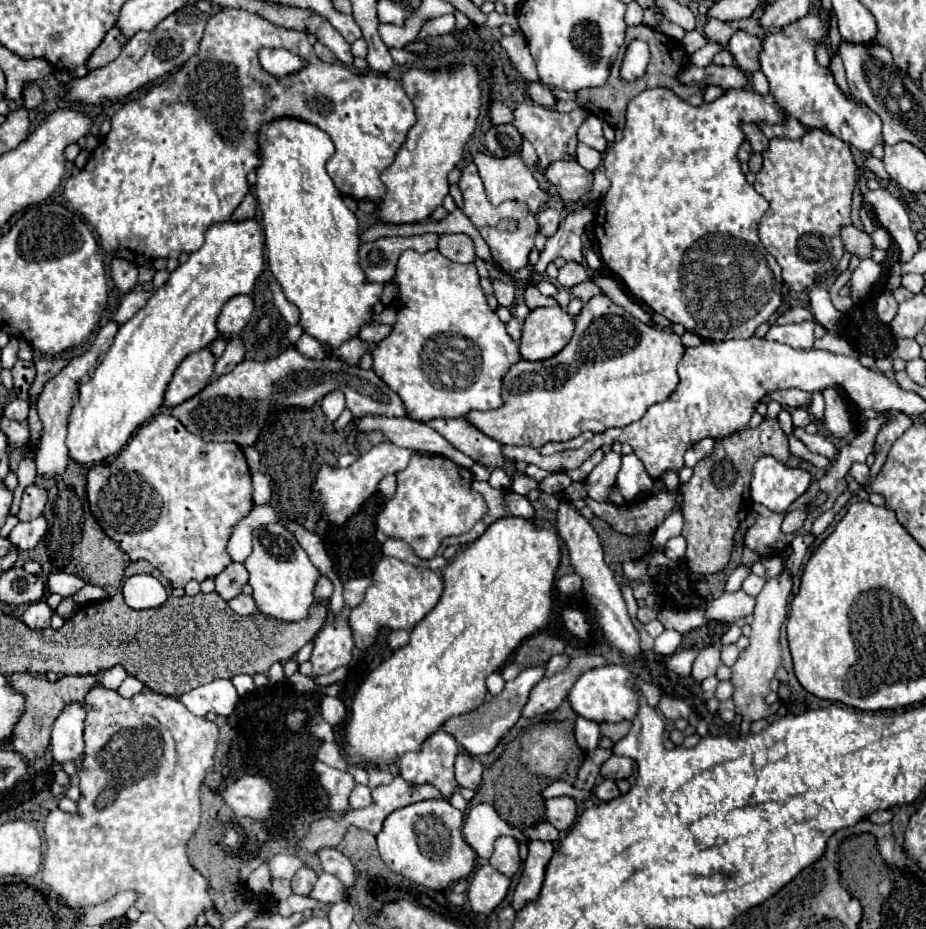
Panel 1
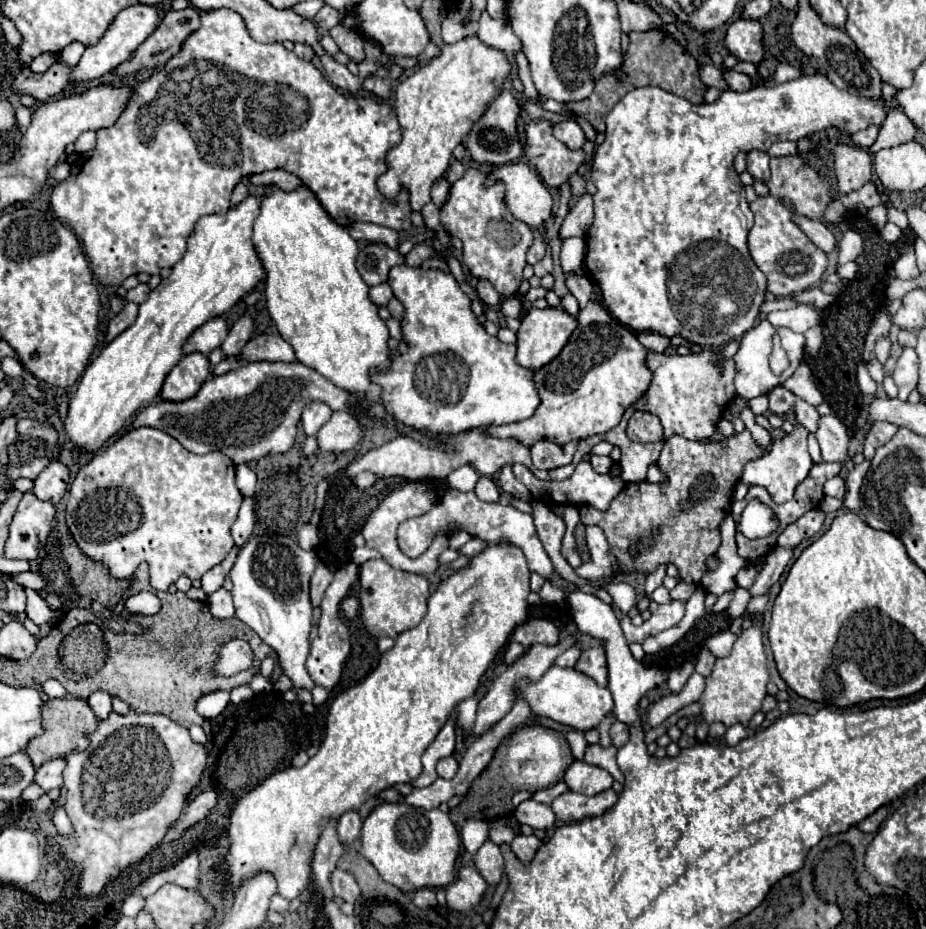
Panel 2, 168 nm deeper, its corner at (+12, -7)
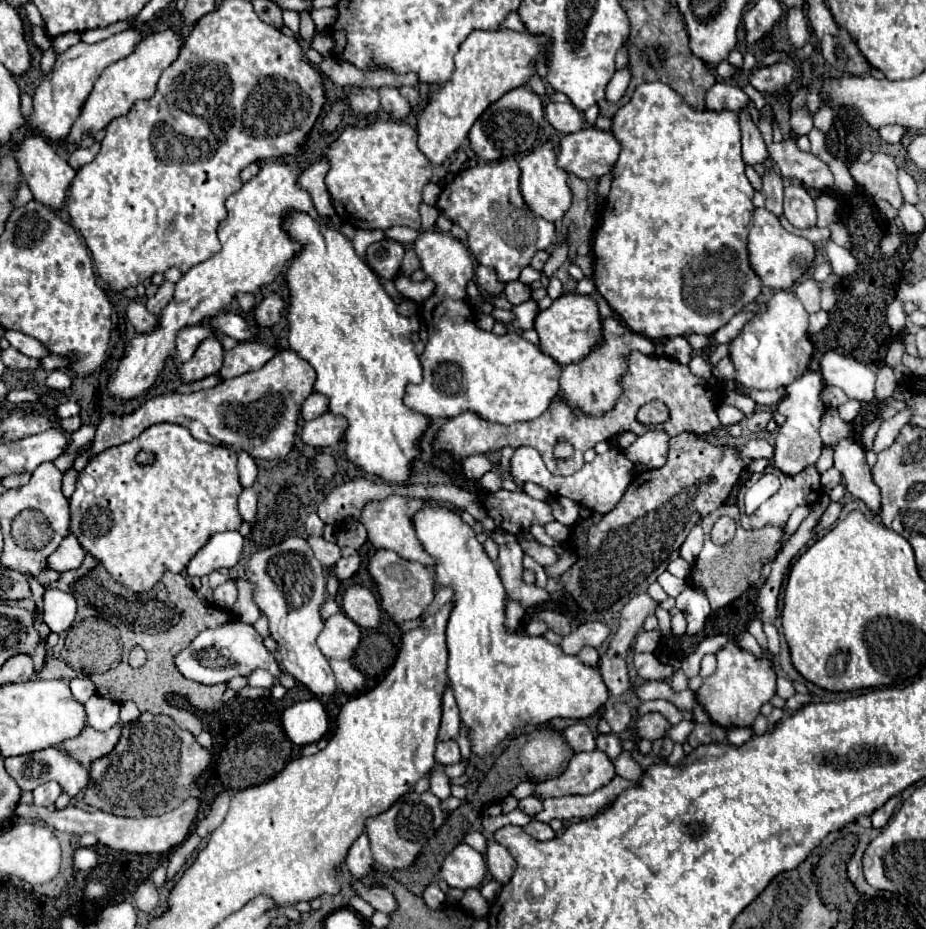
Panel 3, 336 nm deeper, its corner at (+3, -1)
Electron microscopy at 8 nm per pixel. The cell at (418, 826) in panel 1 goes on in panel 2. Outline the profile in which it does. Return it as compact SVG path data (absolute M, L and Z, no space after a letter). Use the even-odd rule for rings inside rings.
M378 804L362 828L360 854L374 864L380 876L396 884L402 892L414 892L424 886L448 886L454 880L454 862L460 850L460 836L448 814L440 808L424 810L408 804Z

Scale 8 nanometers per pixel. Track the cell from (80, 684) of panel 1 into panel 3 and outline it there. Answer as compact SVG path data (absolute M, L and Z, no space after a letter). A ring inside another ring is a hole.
M85 726L85 730L81 730L81 734L77 738L69 738L61 744L61 748L75 758L79 764L89 766L89 762L109 754L109 750L113 750L113 746L117 744L117 738L121 734L121 728L111 728L107 732L99 732L93 730L91 726Z

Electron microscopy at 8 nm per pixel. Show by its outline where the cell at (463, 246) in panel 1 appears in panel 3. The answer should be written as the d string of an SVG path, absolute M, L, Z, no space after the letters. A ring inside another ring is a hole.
M407 250L407 252L405 252L405 258L403 258L403 264L401 264L403 274L405 274L405 276L411 276L411 272L415 272L419 266L421 266L421 262L419 262L415 250Z

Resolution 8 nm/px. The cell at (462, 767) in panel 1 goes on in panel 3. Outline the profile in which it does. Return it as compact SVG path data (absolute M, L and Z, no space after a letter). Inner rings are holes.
M453 740L451 742L439 742L437 750L435 750L435 760L439 764L457 764L461 760L457 742L453 742Z

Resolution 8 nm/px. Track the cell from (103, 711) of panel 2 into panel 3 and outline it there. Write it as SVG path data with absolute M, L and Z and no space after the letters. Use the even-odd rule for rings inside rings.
M91 696L85 704L87 724L95 730L107 730L119 722L119 704L101 696Z

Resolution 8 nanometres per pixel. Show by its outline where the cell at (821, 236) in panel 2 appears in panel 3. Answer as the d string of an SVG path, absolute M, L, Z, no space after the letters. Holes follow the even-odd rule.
M791 182L785 186L783 212L795 228L805 230L805 228L817 226L815 200L811 198L811 194L807 192L807 188L801 182Z

